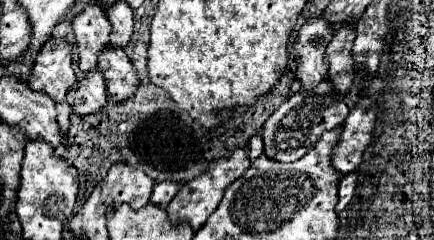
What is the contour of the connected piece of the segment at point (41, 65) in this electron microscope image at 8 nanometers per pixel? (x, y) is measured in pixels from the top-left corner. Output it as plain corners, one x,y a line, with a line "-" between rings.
50,37
34,57
28,85
32,91
42,91
56,99
58,123
66,133
72,113
66,93
76,85
76,75
72,69
72,43
62,37

